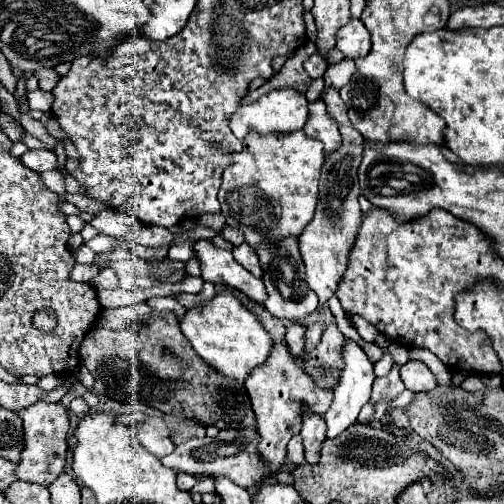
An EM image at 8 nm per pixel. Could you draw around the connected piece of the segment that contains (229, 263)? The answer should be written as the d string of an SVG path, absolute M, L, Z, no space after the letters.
M201 239L195 243L195 253L201 263L201 277L213 285L227 285L241 293L245 293L249 299L265 305L265 285L261 279L253 277L243 265L239 265L231 251L219 249L211 245L211 241Z

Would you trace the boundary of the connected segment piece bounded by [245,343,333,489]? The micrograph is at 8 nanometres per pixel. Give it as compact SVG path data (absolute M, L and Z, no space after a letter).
M281 343L273 345L273 351L265 365L261 365L259 369L253 369L253 373L245 381L245 389L249 393L249 399L251 399L255 417L257 417L257 431L261 435L259 457L269 467L269 473L261 479L261 483L255 483L255 487L259 489L259 485L269 483L273 475L281 469L281 465L285 463L285 455L287 455L287 443L291 441L293 435L301 431L303 411L299 409L299 405L307 403L313 411L323 415L333 403L333 389L321 389L299 365L295 365L289 349Z

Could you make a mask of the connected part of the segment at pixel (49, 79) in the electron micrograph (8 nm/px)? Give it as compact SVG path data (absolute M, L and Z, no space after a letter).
M39 69L35 77L39 79L39 89L43 91L51 91L59 81L59 75L55 73L55 69Z

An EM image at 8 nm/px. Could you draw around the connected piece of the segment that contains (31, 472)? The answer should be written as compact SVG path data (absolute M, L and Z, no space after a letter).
M37 401L35 405L31 405L27 409L21 409L19 417L23 419L25 447L21 451L21 461L15 467L15 475L17 475L17 479L27 481L27 483L49 485L57 475L63 473L63 467L65 467L67 431L69 431L67 411L65 411L65 407L61 403Z

